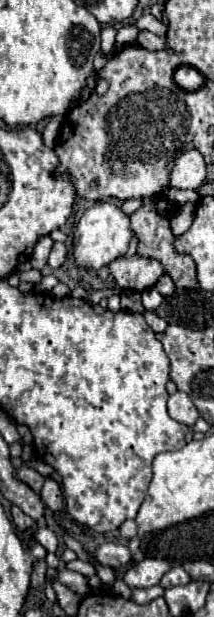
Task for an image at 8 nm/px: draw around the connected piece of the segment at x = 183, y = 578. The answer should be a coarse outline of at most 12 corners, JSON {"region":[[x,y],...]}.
{"region":[[179,564],[161,578],[161,588],[189,584],[191,578]]}

